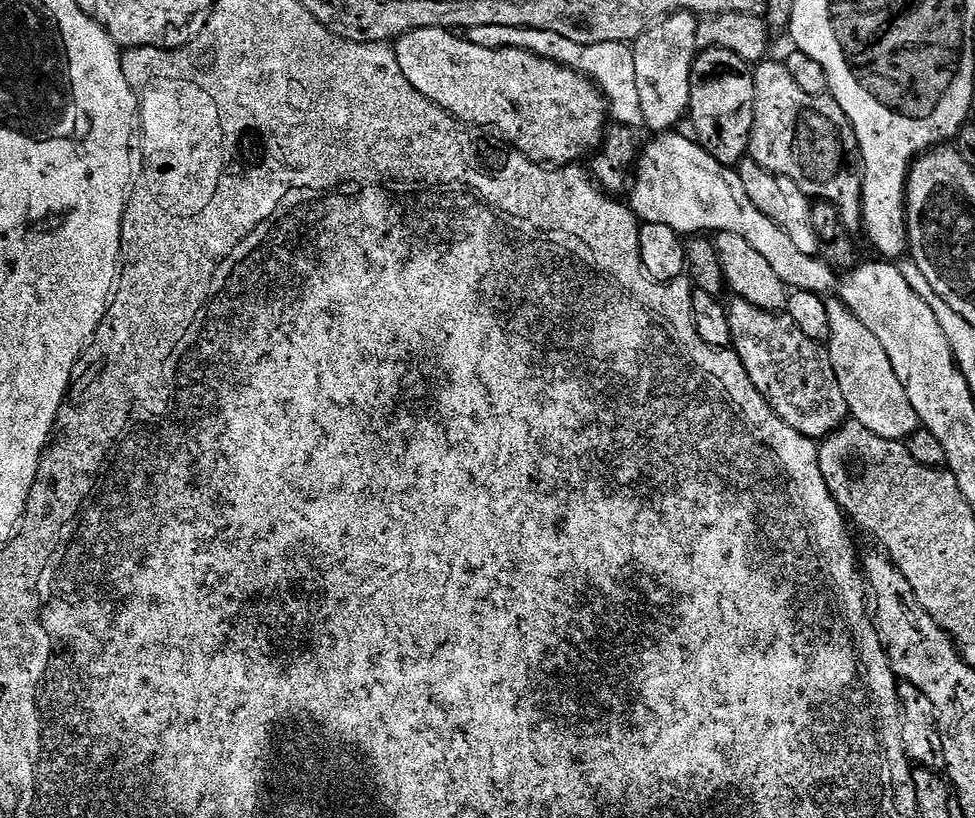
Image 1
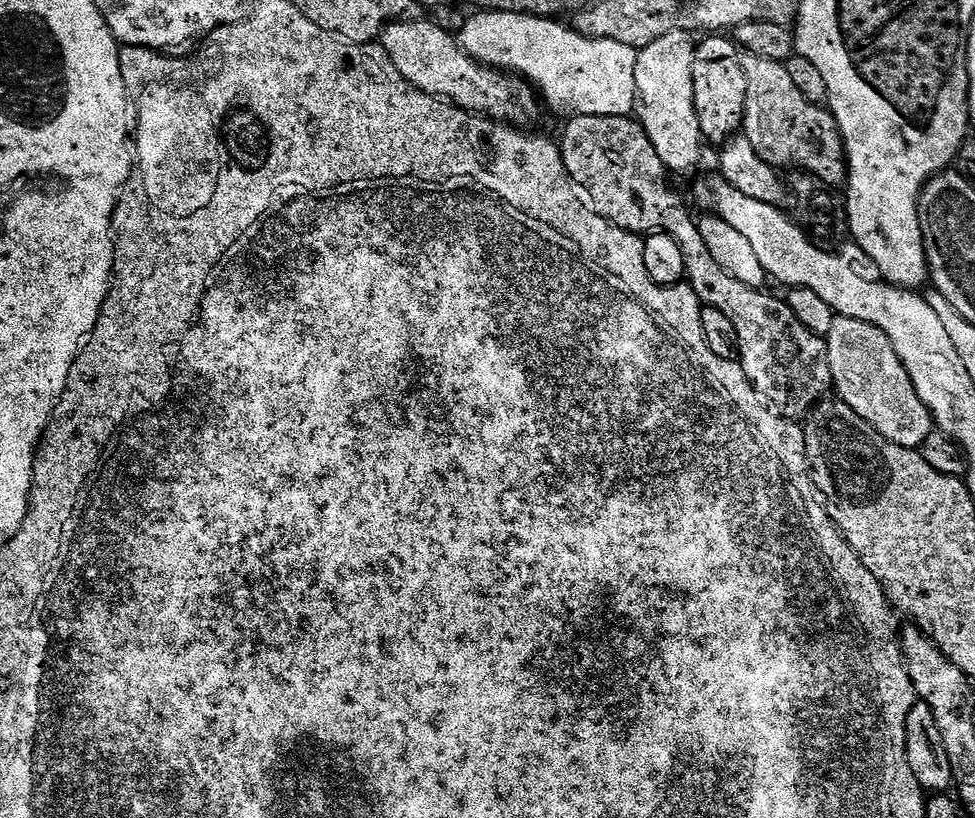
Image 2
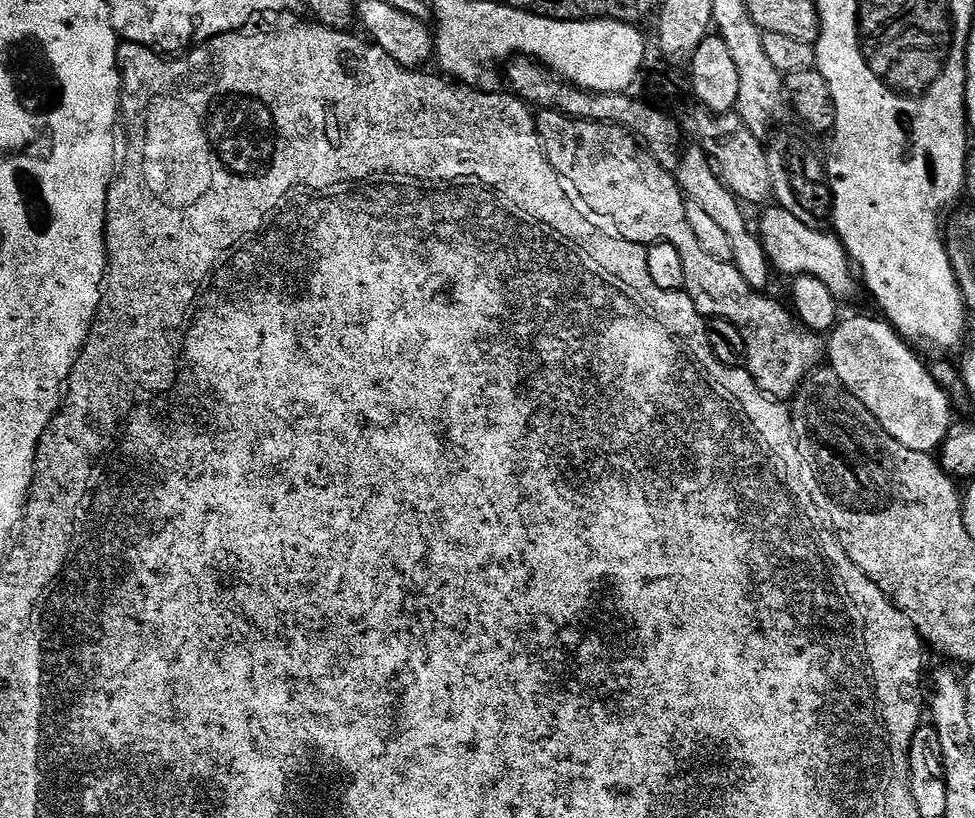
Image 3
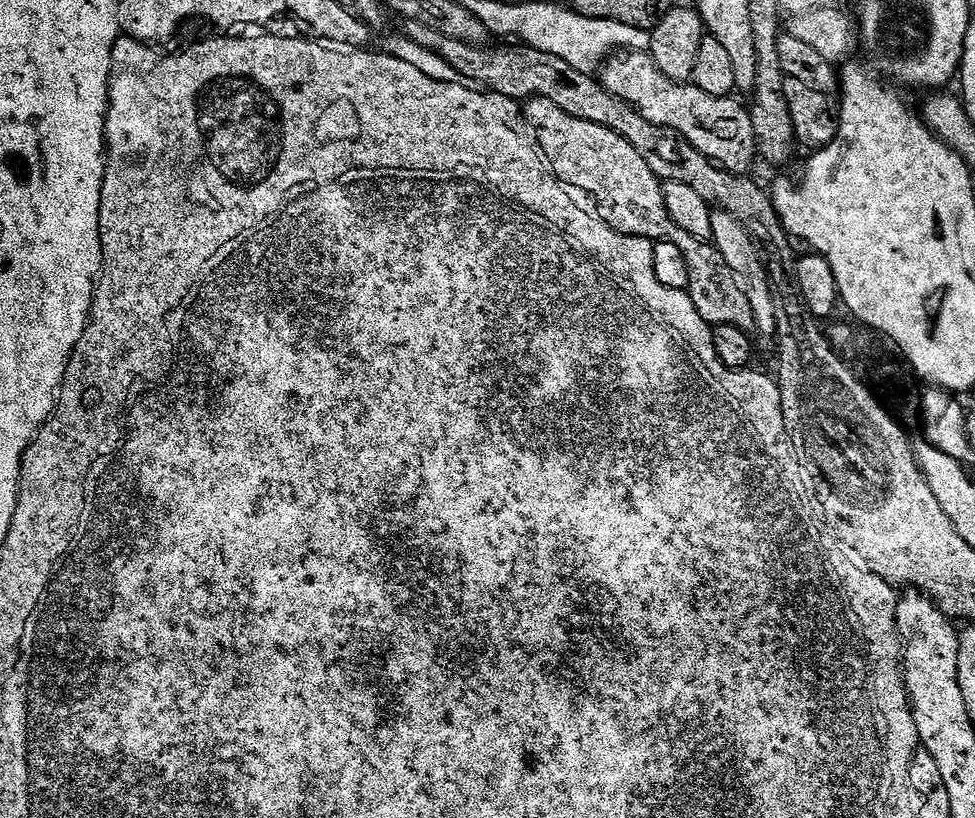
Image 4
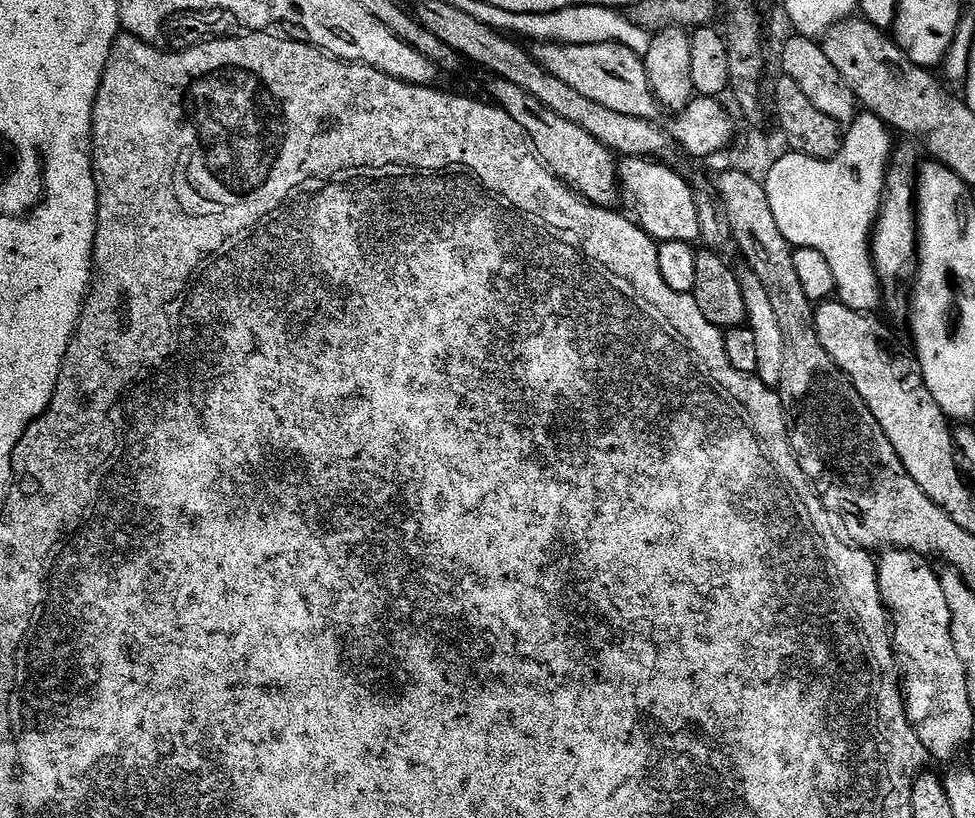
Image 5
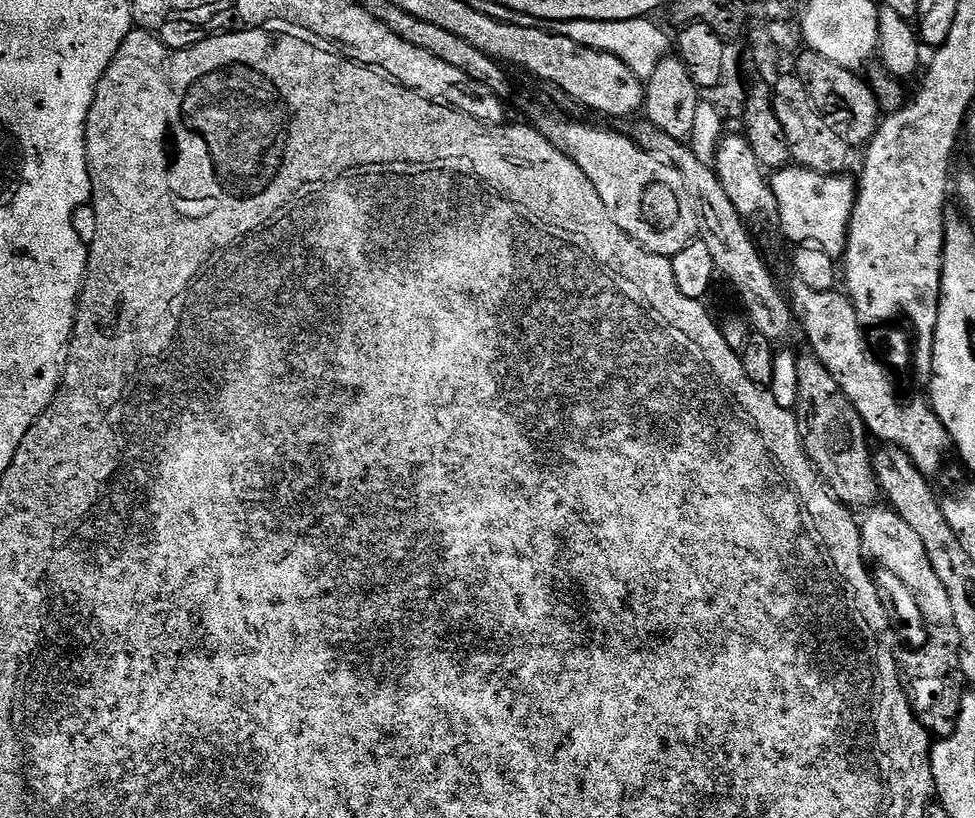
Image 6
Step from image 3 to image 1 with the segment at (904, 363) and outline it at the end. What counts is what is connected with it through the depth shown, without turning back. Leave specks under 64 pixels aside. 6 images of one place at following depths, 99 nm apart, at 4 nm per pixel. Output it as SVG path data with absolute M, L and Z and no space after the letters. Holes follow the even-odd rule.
M839 298L825 299L824 309L832 331L826 347L851 419L887 440L907 441L921 427L920 419L914 406L910 406L910 398L906 398L906 390L902 390L902 382L898 382L898 374L890 366L890 358L886 358L886 350L882 350L882 342L850 314Z

